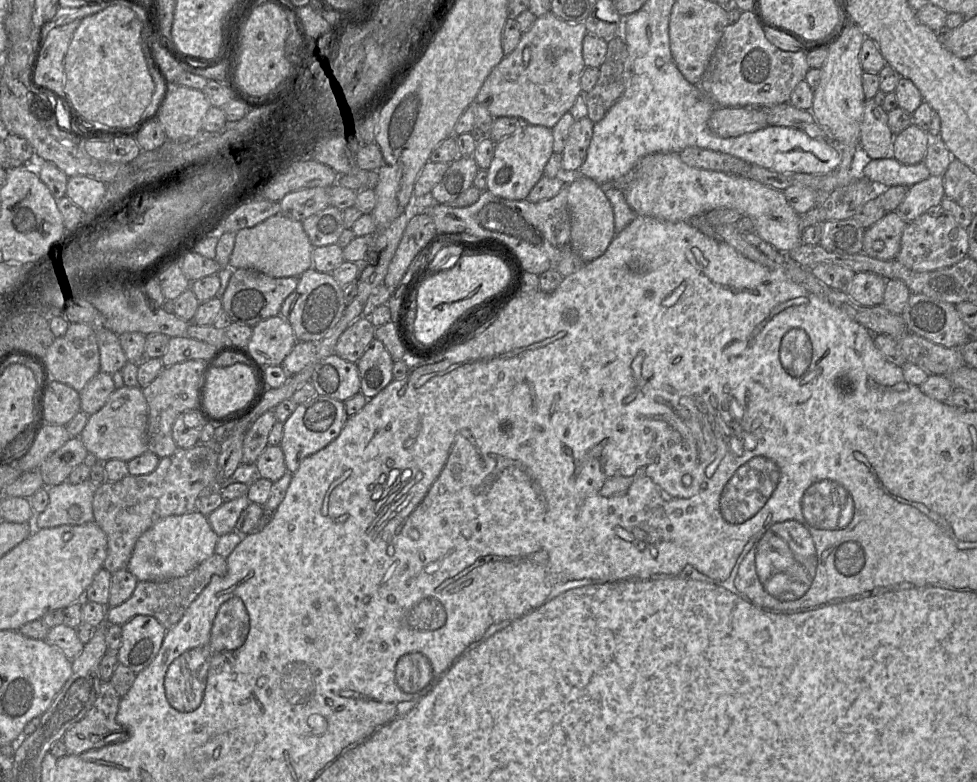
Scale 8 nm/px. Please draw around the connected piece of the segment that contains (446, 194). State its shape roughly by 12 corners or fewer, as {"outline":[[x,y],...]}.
{"outline":[[473,156],[449,164],[429,199],[454,201],[473,185],[478,166]]}

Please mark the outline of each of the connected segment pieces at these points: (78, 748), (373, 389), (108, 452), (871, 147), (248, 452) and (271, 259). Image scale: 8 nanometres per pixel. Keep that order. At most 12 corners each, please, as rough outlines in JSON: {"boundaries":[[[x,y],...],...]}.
{"boundaries":[[[102,681],[91,709],[62,739],[81,754],[128,738],[120,700]],[[375,337],[356,364],[367,399],[394,379],[394,359]],[[139,386],[116,389],[79,435],[98,462],[148,451]],[[865,101],[859,144],[871,159],[892,156],[888,115]],[[274,410],[262,414],[243,439],[242,463],[254,464],[268,446]],[[277,214],[236,233],[229,267],[300,277],[313,249]]]}

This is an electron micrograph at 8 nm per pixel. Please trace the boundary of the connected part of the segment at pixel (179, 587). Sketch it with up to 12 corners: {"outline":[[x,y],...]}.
{"outline":[[214,553],[183,577],[138,581],[108,607],[109,624],[153,616],[168,630],[227,560]]}

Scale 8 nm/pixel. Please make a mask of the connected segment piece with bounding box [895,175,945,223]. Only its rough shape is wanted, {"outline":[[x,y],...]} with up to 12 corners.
{"outline":[[943,175],[909,187],[895,211],[907,223],[937,208]]}

